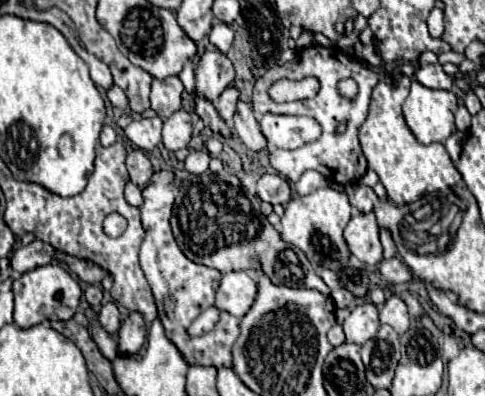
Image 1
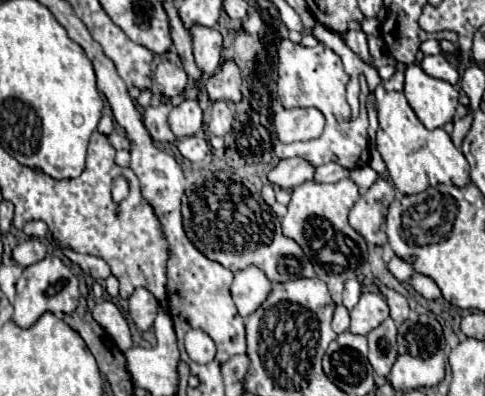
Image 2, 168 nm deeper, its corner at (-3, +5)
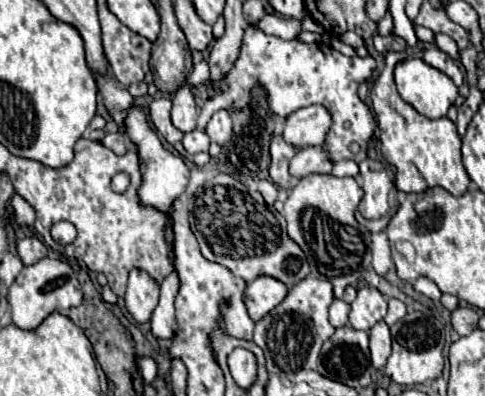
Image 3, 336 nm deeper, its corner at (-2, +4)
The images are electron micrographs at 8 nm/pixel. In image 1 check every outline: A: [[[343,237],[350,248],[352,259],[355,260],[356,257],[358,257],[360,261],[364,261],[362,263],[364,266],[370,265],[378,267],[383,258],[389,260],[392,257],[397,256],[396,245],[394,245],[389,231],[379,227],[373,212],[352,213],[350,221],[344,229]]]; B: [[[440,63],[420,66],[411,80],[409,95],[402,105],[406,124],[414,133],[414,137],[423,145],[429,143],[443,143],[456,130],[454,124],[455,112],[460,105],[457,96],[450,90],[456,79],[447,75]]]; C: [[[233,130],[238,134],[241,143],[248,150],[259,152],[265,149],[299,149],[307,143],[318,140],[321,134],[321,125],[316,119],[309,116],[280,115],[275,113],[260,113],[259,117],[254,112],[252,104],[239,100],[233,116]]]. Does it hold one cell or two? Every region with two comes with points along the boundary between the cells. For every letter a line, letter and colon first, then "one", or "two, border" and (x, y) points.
A: two, border (381, 228), (379, 241), (382, 245), (383, 257)
B: two, border (413, 78), (430, 88), (449, 90)
C: two, border (258, 117), (261, 133), (268, 147)

